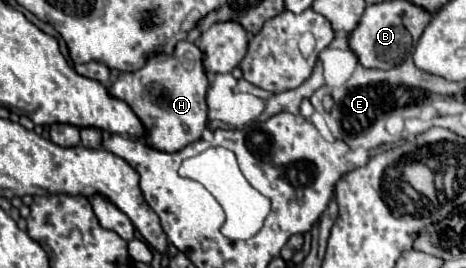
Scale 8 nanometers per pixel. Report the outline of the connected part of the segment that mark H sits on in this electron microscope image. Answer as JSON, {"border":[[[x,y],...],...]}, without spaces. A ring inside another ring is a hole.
{"border":[[[179,41],[173,55],[153,55],[147,63],[131,73],[121,73],[111,85],[109,93],[135,111],[147,131],[147,143],[159,147],[159,151],[179,151],[193,141],[197,141],[207,127],[207,75],[201,63],[201,51],[189,43]],[[153,91],[159,91],[157,95]]]}

